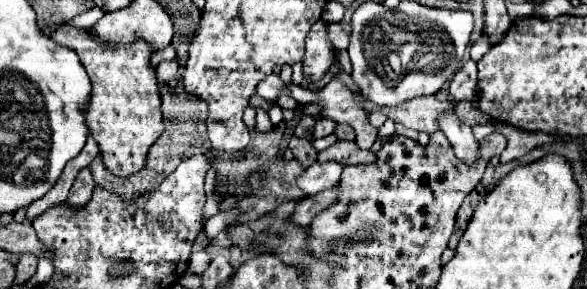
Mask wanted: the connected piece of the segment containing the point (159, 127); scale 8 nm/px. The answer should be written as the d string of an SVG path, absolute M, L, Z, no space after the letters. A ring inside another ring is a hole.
M60 24L50 36L72 48L90 76L92 92L88 108L84 108L84 118L90 134L100 146L106 168L116 176L130 176L142 170L148 148L164 132L156 70L150 64L152 50L148 44L144 44L144 40L134 40L132 44L122 46L104 44L98 42L90 30L70 24Z

